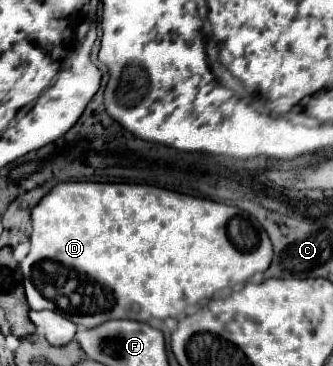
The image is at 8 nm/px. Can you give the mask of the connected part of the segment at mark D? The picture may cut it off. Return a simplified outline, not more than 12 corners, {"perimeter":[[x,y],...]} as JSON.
{"perimeter":[[58,183],[20,261],[78,327],[176,317],[266,271],[246,211]]}

